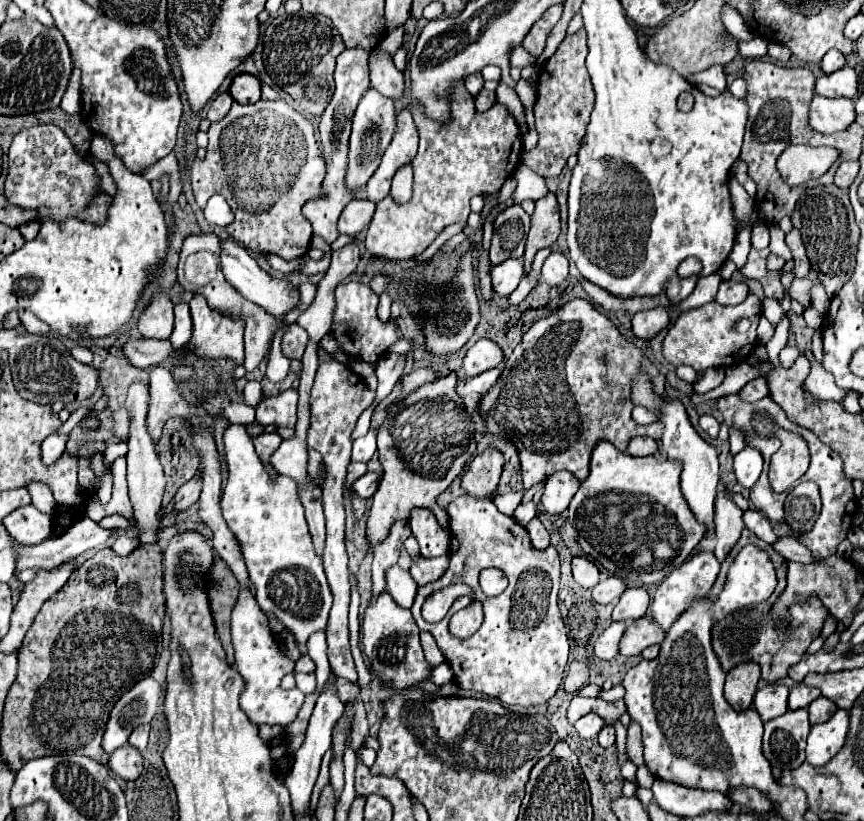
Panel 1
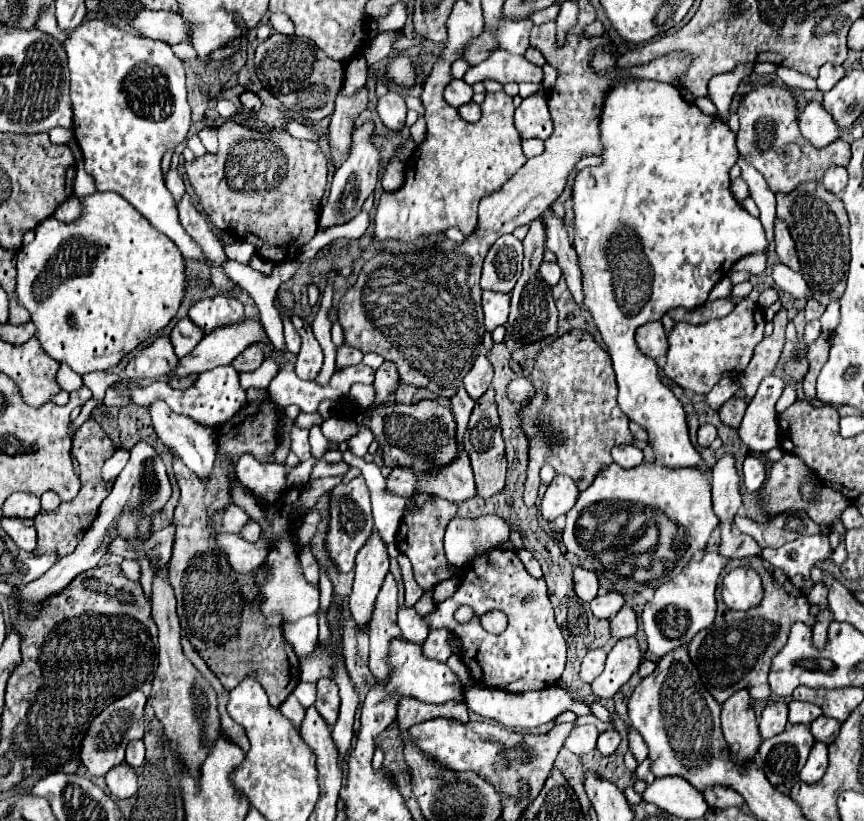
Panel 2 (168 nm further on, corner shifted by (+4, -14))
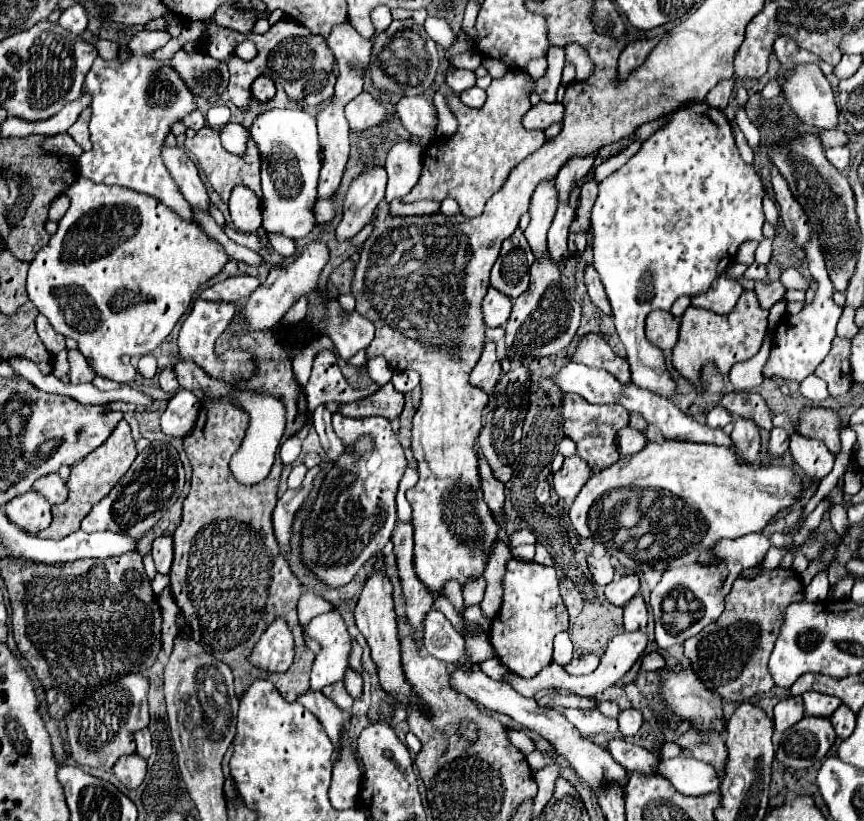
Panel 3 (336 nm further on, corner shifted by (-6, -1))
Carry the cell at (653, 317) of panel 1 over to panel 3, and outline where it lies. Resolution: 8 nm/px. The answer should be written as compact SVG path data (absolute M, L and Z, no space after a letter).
M652 311L646 319L646 339L658 349L672 349L678 341L678 323L670 311Z

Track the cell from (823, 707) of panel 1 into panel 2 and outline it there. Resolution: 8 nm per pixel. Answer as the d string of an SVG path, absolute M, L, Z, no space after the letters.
M818 716L818 720L810 724L810 732L814 734L814 738L824 744L832 744L838 736L838 730L840 730L840 722L828 716Z

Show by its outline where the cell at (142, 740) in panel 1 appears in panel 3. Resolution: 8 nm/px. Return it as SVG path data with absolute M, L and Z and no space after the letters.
M148 729L136 731L136 735L134 735L134 741L136 741L136 745L138 745L136 753L138 753L140 757L148 759L148 757L150 757L150 751L152 751L152 737L150 737L150 731L148 731Z

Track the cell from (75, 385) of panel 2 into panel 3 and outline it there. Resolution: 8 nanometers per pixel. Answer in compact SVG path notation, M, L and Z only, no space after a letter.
M64 349L64 351L60 351L58 355L56 355L56 359L54 359L54 375L56 377L62 377L62 375L66 375L68 373L68 359L66 359L66 353L68 353L68 349Z

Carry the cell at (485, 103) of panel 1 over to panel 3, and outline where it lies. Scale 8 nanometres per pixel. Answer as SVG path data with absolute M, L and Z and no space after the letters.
M472 87L472 89L466 89L462 91L460 95L460 101L466 103L468 107L480 107L484 103L484 97L486 97L486 91L480 89L480 87Z

